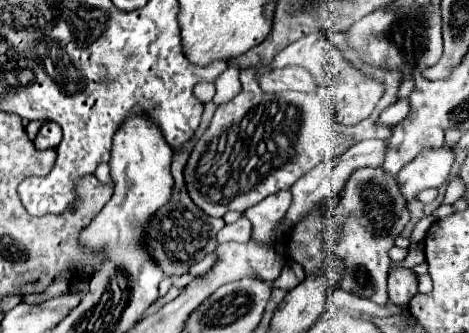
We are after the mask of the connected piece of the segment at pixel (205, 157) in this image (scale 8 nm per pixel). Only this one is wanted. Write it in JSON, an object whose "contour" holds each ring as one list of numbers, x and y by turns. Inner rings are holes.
{"contour":[[346,32,337,33,336,42,338,47,343,46,342,51,329,41,330,37,318,37,320,33,312,33,290,43,270,63,270,69,286,65,312,67,311,73,316,74,316,79,319,74,318,89,314,93,264,93,258,85,258,75,262,73,262,69,240,71,242,91,232,101,216,109,210,127,196,141,184,167,188,195,204,213,212,217,224,217,226,211,246,211,248,207,260,203,264,197,290,189,320,161,340,157,358,141,376,137,386,139,392,135,392,127,380,125,378,117,386,107,396,103,398,87,402,83,402,71,364,65,357,53,348,46],[326,54,329,58,327,56,326,61,318,62,318,56,324,57],[364,67,368,69,368,75,384,81,386,93,372,117,353,126,342,125,336,121,334,111,334,73,350,73,350,69,361,71]]}

